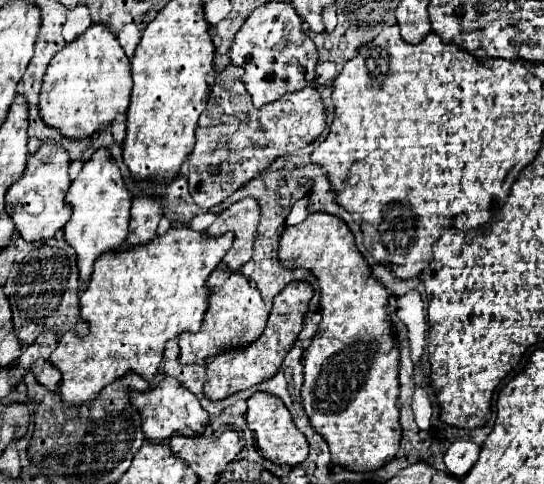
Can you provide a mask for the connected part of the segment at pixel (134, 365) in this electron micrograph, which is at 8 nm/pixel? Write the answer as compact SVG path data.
M171 225L163 235L155 235L155 239L145 245L101 253L93 265L93 275L87 283L87 289L81 293L81 317L89 321L89 335L79 337L71 331L63 333L49 357L49 361L63 375L59 387L63 401L67 405L87 403L95 399L105 385L123 377L127 371L151 379L163 359L165 343L183 331L199 331L211 295L207 279L215 271L217 263L225 257L227 249L233 243L233 237L233 233L211 237L207 231L195 231L189 225Z

